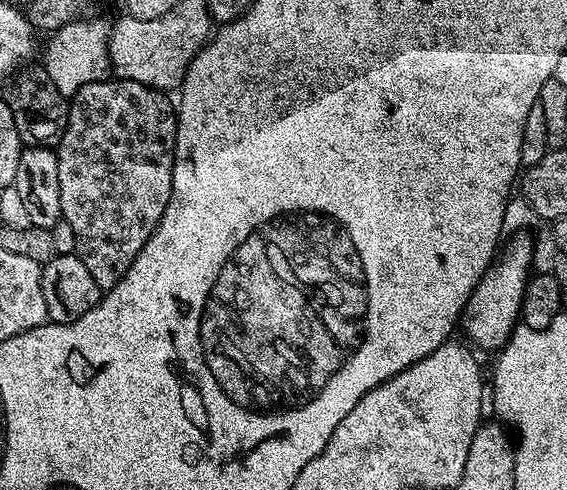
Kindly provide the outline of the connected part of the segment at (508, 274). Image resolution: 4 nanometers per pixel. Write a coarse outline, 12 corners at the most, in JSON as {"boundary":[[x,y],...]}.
{"boundary":[[513,235],[469,296],[462,330],[497,351],[521,317],[532,242]]}

